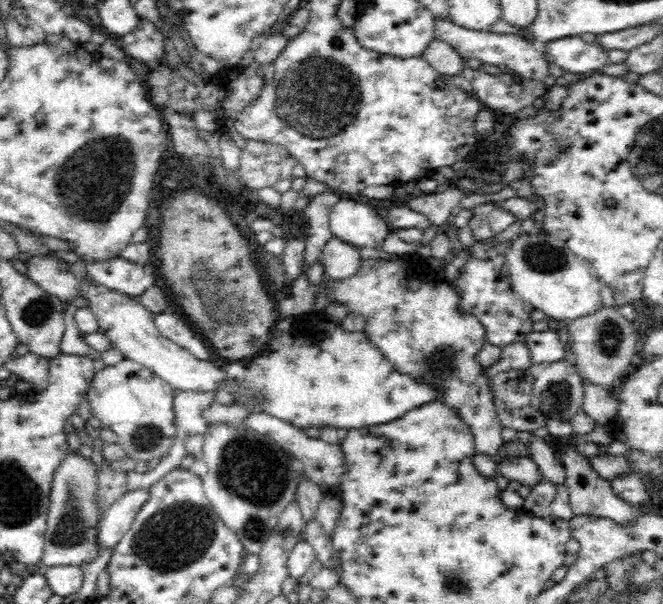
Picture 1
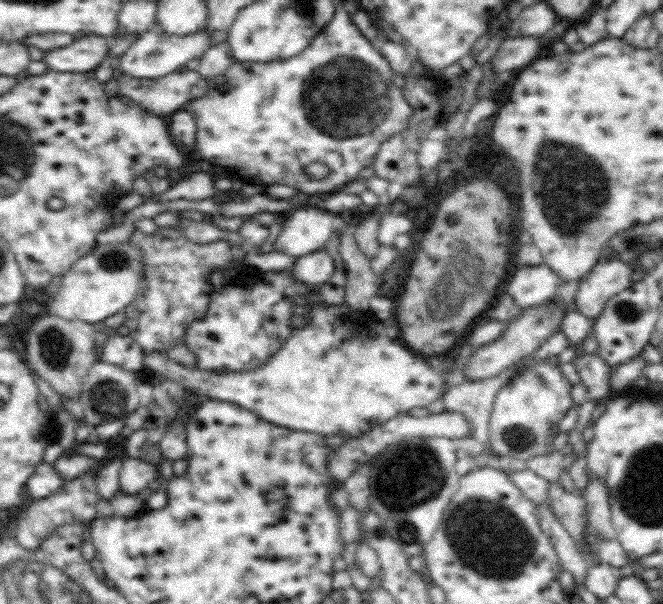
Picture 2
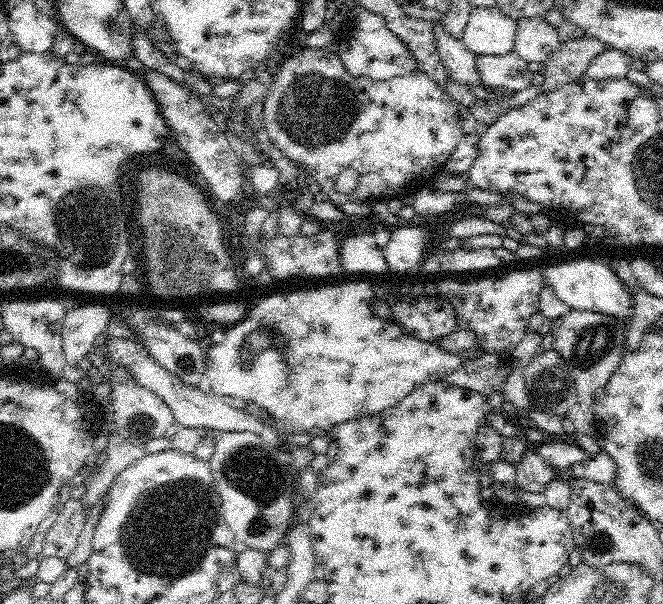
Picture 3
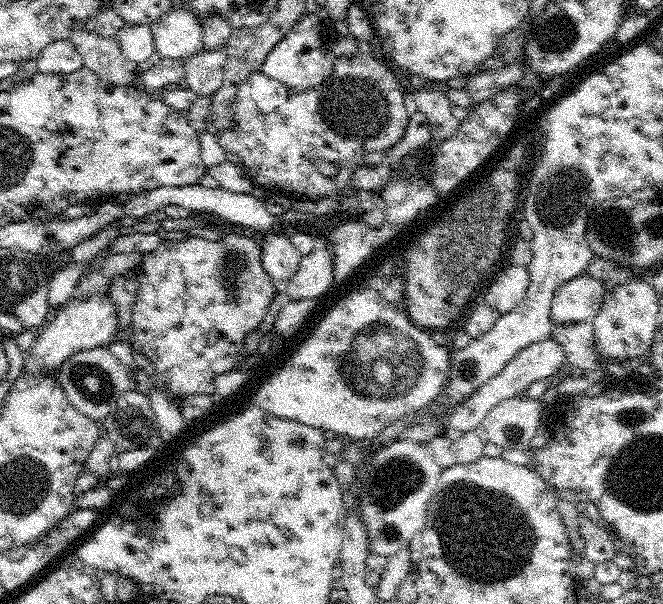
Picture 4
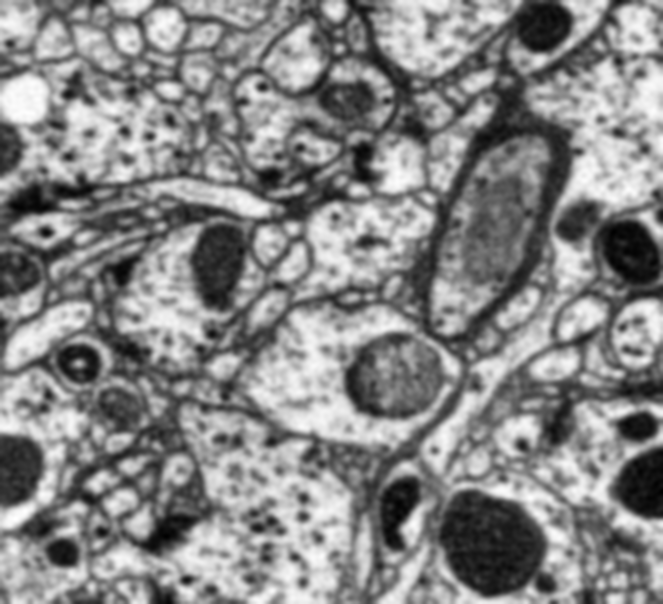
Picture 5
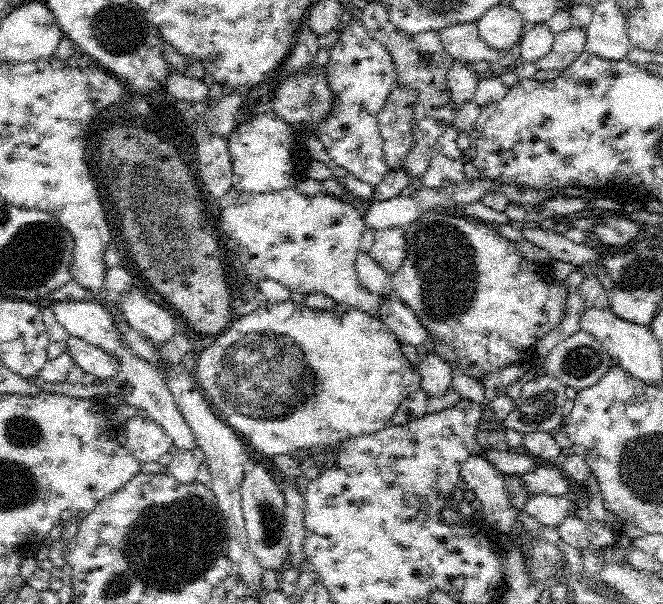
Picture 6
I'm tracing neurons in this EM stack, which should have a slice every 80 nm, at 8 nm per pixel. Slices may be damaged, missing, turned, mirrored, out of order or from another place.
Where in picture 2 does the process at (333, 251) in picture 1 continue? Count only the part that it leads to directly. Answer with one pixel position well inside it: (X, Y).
(316, 268)

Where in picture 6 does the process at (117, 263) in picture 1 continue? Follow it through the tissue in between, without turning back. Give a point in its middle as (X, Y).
(153, 321)

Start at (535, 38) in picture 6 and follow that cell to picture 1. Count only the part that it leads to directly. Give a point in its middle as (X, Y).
(518, 7)

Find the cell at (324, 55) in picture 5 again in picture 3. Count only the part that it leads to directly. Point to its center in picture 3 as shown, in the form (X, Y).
(364, 43)

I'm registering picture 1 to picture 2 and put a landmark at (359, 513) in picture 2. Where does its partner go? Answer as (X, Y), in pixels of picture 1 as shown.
(303, 513)

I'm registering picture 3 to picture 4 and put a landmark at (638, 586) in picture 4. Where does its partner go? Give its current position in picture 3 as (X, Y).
(17, 583)

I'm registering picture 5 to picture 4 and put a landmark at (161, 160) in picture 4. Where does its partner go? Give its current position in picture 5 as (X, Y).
(153, 151)

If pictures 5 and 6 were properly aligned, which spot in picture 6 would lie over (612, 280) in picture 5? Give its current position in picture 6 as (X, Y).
(50, 280)

